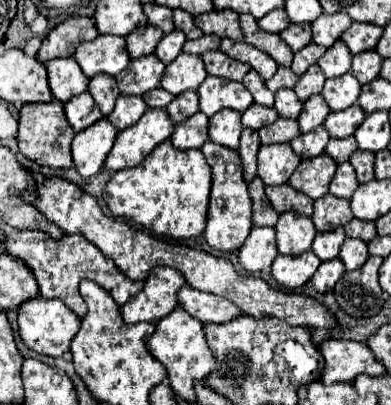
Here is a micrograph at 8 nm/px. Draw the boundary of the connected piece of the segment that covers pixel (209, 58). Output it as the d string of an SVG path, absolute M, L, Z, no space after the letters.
M220 50L204 52L204 54L202 54L202 60L204 60L206 72L208 72L210 76L220 76L220 78L236 80L236 82L240 82L240 80L246 76L246 72L250 70L248 64L238 62L238 60L230 58L230 56L226 56L226 54L220 52Z

